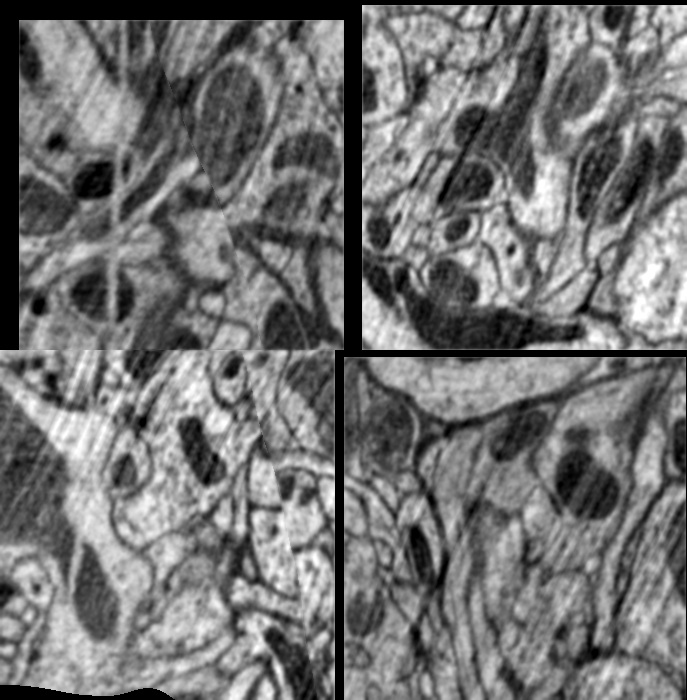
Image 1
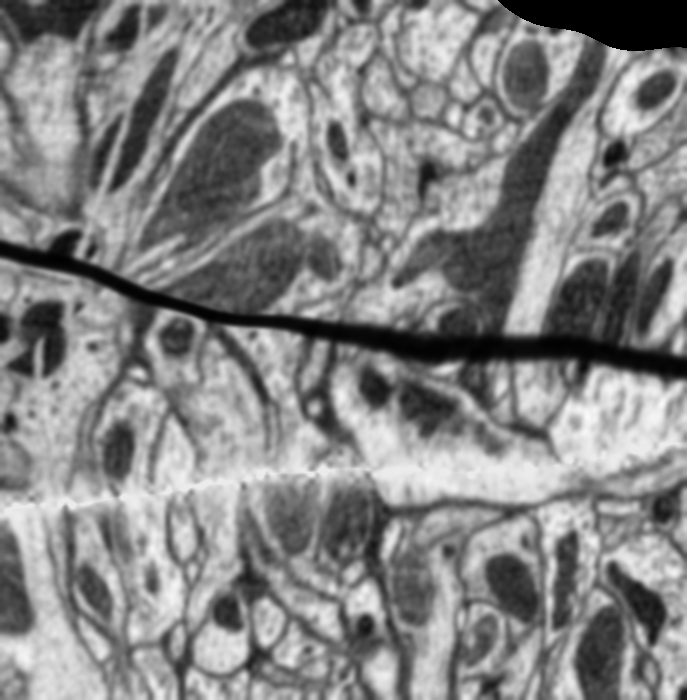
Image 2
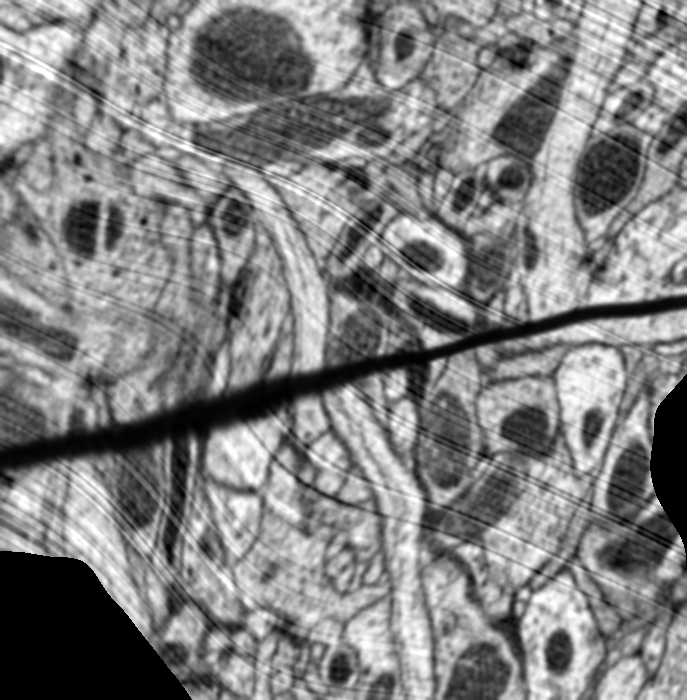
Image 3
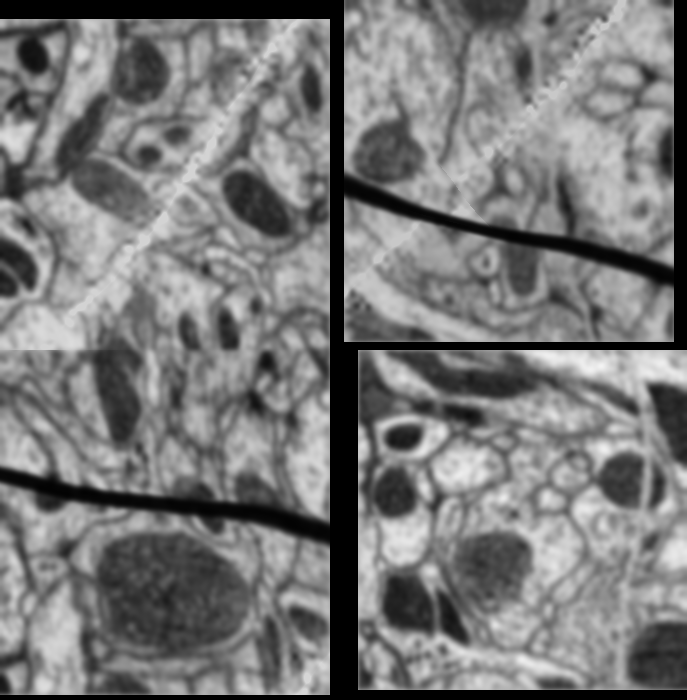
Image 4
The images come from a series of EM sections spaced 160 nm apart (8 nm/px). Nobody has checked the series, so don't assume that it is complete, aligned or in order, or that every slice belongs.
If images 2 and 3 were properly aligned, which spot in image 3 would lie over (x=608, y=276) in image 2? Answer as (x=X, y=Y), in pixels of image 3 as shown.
(x=637, y=154)

